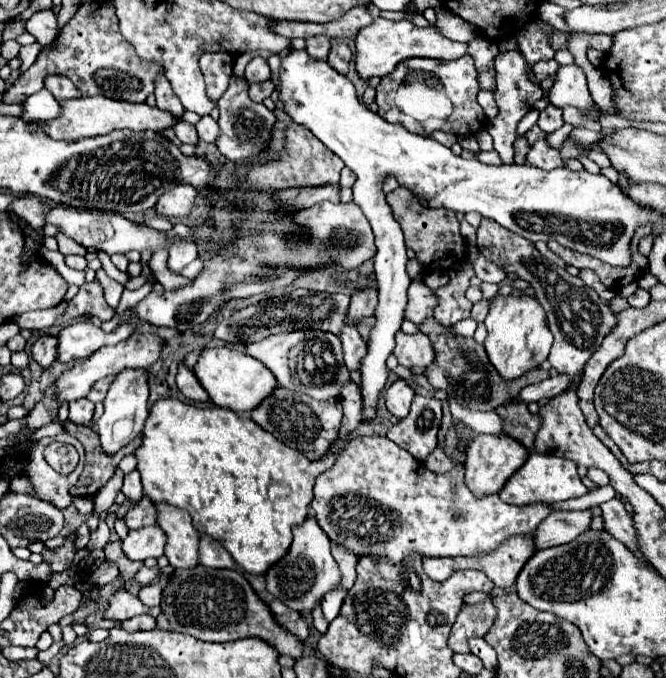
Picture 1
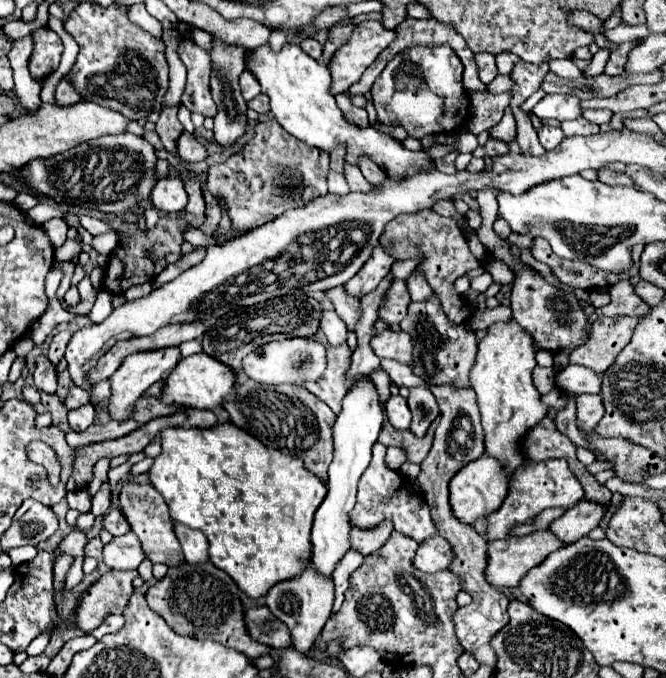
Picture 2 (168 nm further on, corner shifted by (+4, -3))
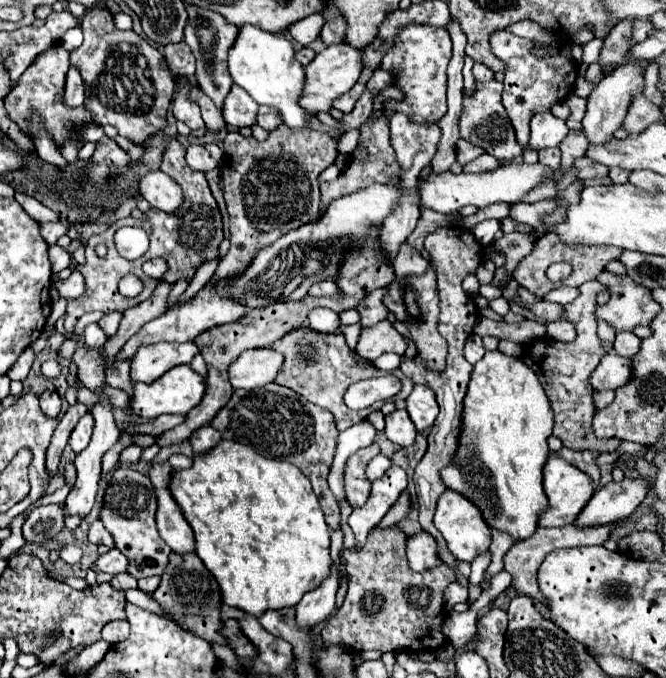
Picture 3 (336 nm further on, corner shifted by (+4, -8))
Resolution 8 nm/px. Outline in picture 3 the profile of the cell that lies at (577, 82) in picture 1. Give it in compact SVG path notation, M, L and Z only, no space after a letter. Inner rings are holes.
M536 113L530 121L530 143L532 149L558 147L560 141L568 135L568 125L564 119L554 117L552 113Z

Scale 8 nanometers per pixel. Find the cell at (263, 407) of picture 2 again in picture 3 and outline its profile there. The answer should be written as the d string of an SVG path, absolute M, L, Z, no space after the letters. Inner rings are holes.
M270 383L252 391L236 389L232 399L214 417L210 425L218 429L224 439L250 445L264 457L290 461L292 465L296 465L310 479L314 493L322 505L322 511L326 515L328 527L338 529L340 507L334 495L330 493L328 481L326 481L332 465L334 449L336 449L336 437L338 437L338 429L330 411L306 401L302 395L298 395L288 387Z

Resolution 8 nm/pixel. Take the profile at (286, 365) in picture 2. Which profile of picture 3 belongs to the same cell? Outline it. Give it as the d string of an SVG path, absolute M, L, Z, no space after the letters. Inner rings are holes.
M266 347L266 349L250 349L244 351L230 365L230 383L234 389L256 389L268 385L276 379L284 365L282 353Z

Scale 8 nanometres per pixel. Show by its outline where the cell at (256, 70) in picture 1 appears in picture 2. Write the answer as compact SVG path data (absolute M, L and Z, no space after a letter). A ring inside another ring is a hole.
M246 70L240 74L240 90L242 90L242 96L246 102L250 102L252 98L256 98L260 94L258 80L254 80L254 76L250 76L250 72L246 72Z

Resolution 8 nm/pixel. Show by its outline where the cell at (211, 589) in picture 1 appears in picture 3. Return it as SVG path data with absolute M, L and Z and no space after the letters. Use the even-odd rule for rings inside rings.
M196 553L190 555L170 555L170 563L162 575L158 589L152 593L154 601L164 609L164 613L176 621L182 629L190 631L196 637L206 639L208 643L226 645L226 637L222 637L222 619L220 619L220 587L212 573L204 567Z

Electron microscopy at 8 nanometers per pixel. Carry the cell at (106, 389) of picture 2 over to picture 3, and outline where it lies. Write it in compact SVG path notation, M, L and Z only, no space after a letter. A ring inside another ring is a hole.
M120 361L120 363L114 363L112 367L106 369L106 383L110 387L118 387L118 389L124 389L128 393L132 393L132 381L130 381L130 361Z

